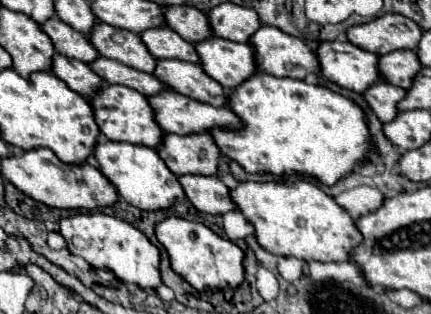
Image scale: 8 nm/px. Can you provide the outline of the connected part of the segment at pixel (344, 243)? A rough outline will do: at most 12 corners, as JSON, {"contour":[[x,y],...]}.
{"contour":[[306,180],[232,190],[264,250],[348,262],[356,220]]}

